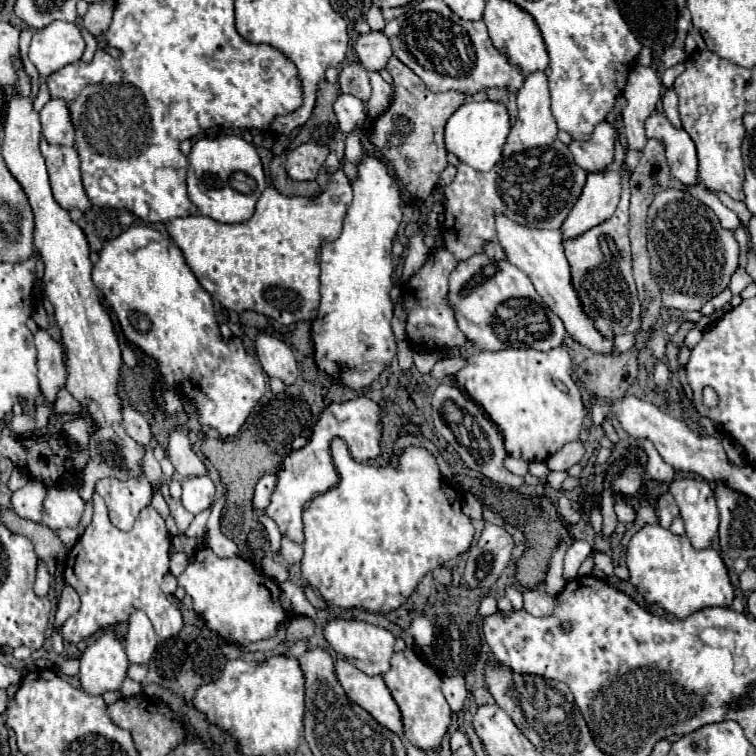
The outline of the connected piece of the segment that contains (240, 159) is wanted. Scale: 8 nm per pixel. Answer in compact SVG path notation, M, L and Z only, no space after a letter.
M220 135L216 139L200 137L188 155L188 197L202 215L220 223L242 223L254 215L254 205L266 189L264 169L254 145L238 135Z

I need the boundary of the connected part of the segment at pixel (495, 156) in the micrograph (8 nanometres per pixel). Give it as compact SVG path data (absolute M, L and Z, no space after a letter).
M466 101L448 119L444 141L446 141L448 153L454 153L462 163L466 163L478 171L490 171L500 159L508 131L510 131L510 117L502 103Z

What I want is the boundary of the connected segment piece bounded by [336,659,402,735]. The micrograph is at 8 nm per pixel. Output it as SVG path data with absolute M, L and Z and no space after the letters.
M338 659L336 661L336 675L340 685L344 687L346 695L366 709L380 725L388 727L390 731L402 735L402 719L396 701L392 699L386 683L380 675L366 675L364 671L356 669L352 663Z

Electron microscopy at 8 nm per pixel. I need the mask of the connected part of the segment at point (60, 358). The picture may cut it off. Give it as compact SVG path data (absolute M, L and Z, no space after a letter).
M38 329L36 335L38 349L38 379L44 401L54 405L58 391L66 383L66 367L64 367L64 351L58 341L54 341L46 329Z

